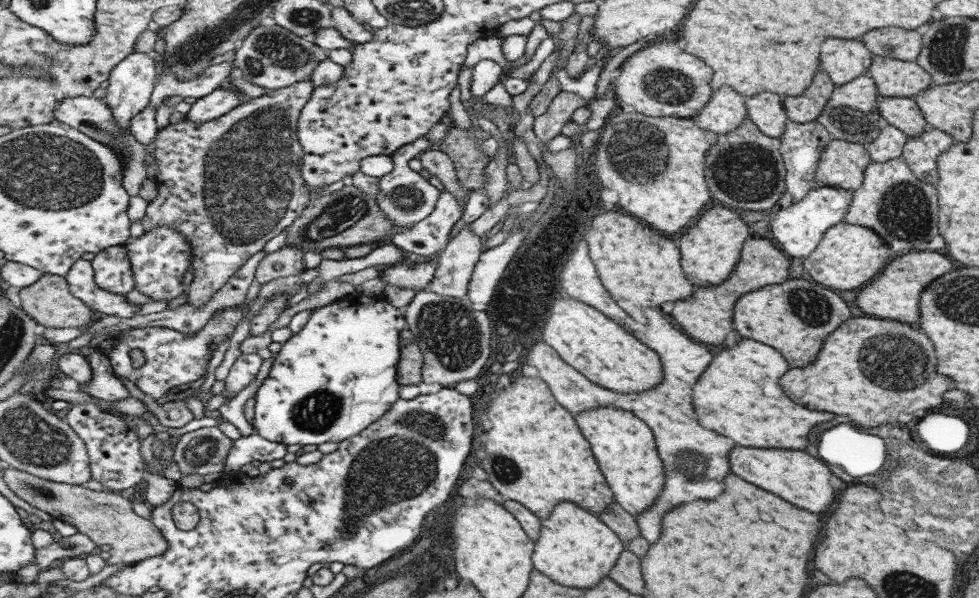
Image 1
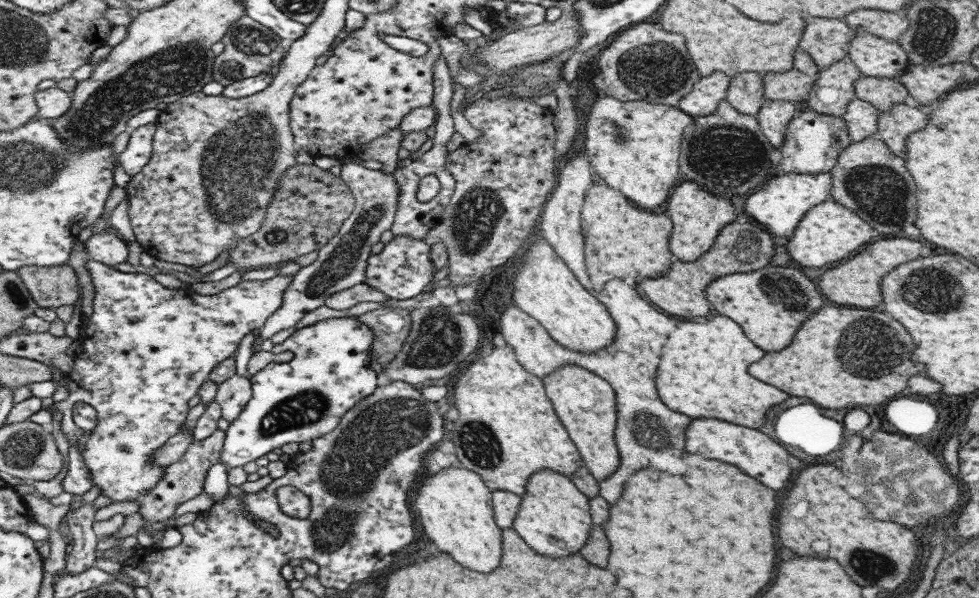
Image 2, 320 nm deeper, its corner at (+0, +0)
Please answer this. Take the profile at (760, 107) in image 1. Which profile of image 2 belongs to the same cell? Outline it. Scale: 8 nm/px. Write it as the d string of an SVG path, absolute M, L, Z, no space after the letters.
M744 72L728 79L725 100L739 113L755 116L760 104L762 74L758 72Z

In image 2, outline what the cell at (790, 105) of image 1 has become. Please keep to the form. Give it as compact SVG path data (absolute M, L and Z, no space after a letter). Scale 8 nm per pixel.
M795 49L792 54L792 67L788 71L762 74L761 97L799 105L806 100L809 89L816 81L818 70L805 51Z

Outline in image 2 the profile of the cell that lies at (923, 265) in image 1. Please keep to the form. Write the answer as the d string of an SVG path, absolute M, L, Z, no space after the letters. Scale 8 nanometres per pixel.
M891 237L890 239L877 239L867 243L855 256L847 258L825 270L819 276L819 294L831 303L843 307L856 307L857 309L879 309L881 305L881 278L895 270L897 266L921 258L919 242L911 242L907 238Z

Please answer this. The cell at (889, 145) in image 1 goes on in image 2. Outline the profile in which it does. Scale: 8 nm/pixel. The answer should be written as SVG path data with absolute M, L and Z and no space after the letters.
M857 98L849 99L841 119L846 124L851 142L862 141L865 137L875 137L877 114L878 110L869 102Z

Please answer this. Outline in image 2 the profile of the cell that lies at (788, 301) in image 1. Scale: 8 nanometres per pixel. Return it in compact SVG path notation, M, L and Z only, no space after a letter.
M772 264L753 270L745 274L729 274L713 280L708 287L705 287L705 297L709 302L711 310L716 310L719 315L733 320L757 348L764 351L781 350L793 340L793 334L805 322L809 314L813 314L822 306L837 306L825 299L813 286L813 282L808 280L802 272L791 268L774 266Z

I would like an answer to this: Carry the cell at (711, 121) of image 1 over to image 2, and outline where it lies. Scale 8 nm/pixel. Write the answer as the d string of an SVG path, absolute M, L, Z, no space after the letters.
M715 71L706 77L699 77L692 89L684 94L676 107L690 117L704 117L713 114L717 104L726 95L729 77L721 71Z

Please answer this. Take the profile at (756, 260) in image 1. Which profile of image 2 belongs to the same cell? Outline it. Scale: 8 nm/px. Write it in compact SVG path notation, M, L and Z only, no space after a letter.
M733 220L722 226L705 254L697 260L681 262L673 259L665 276L643 279L639 282L639 292L655 306L673 316L710 317L712 310L705 297L705 287L713 280L729 274L745 274L761 270L770 265L773 258L772 235L753 221Z

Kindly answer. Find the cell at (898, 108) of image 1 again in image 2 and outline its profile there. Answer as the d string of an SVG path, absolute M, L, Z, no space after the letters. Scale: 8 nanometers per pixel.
M860 76L853 81L853 90L855 98L869 102L879 113L889 112L895 103L913 103L906 88L890 78Z

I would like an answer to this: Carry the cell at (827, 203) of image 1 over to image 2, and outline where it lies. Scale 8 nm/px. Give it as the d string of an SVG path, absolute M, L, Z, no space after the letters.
M774 173L747 196L744 212L750 221L762 225L768 233L778 237L791 237L797 223L812 206L822 203L830 196L830 174Z

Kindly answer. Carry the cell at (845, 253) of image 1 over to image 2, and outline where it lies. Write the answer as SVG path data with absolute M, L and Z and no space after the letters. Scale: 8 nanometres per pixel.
M827 198L822 203L809 208L801 217L792 236L787 238L786 251L790 259L802 267L815 270L827 268L835 262L843 262L855 256L858 250L871 242L871 231L868 222L861 220L858 214Z

